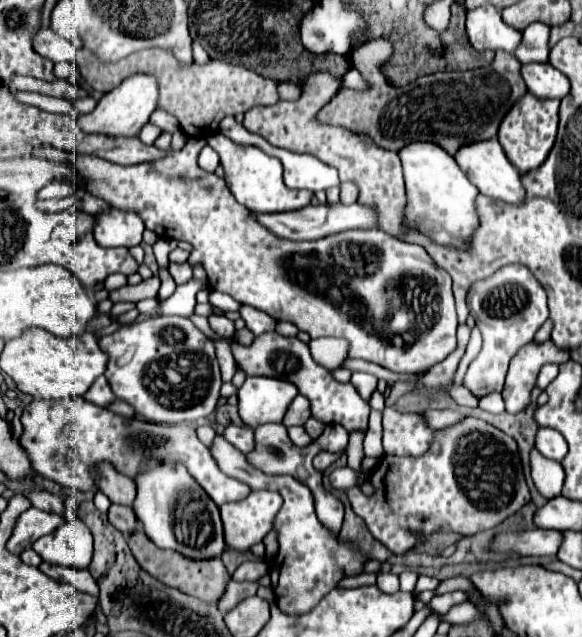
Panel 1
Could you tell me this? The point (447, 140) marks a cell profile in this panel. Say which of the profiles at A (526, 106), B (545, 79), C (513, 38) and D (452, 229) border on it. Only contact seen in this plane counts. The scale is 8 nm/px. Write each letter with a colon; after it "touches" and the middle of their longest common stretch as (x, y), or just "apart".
A: touches (508, 112)
B: touches (522, 78)
C: touches (503, 51)
D: touches (430, 143)

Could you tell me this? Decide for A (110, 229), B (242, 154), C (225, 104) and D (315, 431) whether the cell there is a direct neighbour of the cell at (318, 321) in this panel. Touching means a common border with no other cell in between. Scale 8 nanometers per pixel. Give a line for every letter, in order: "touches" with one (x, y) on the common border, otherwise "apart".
A: touches (132, 211)
B: touches (233, 196)
C: touches (197, 136)
D: apart

